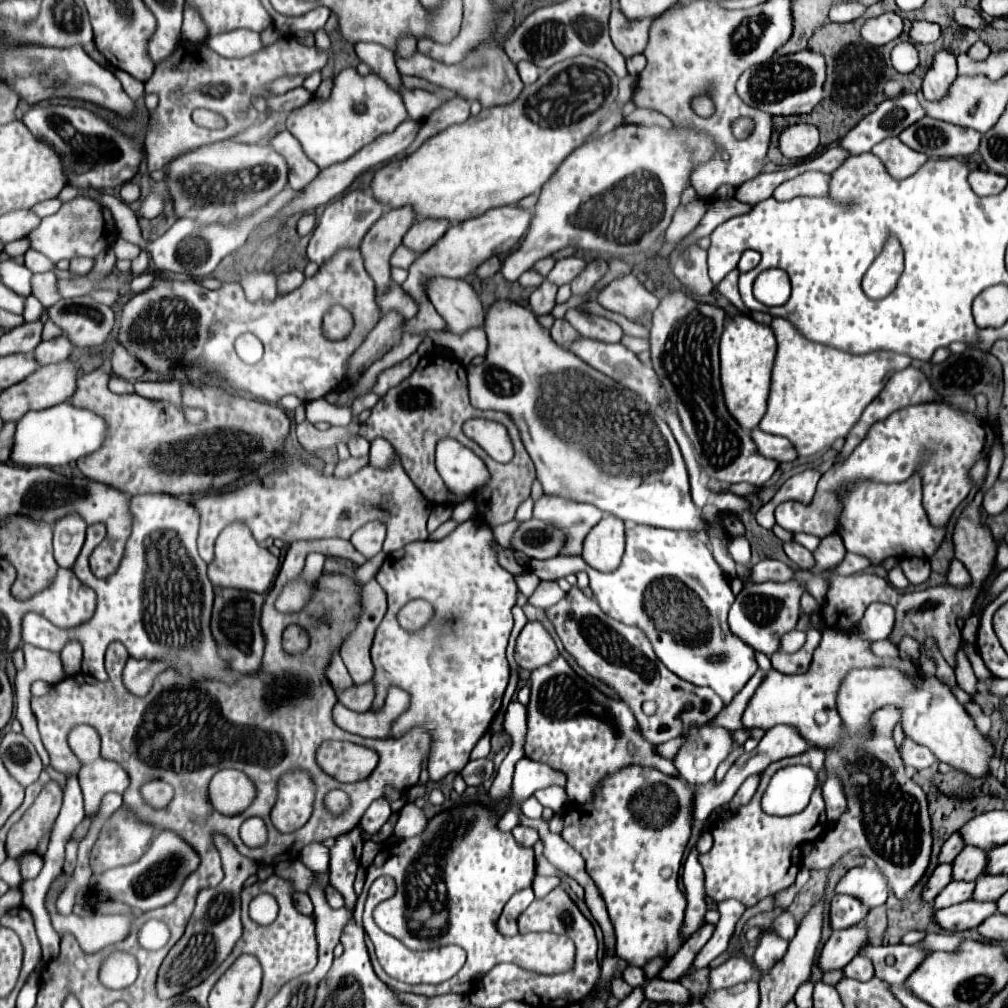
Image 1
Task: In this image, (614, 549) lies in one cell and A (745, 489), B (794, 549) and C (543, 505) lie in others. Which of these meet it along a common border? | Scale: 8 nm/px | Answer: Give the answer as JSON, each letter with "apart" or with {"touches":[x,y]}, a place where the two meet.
{"A":"apart","B":"apart","C":{"touches":[589,532]}}

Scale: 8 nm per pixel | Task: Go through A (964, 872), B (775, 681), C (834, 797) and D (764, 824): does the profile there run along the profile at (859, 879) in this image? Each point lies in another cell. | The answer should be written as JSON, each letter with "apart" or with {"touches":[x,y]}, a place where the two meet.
{"A":"apart","B":{"touches":[881,874]},"C":"apart","D":"apart"}

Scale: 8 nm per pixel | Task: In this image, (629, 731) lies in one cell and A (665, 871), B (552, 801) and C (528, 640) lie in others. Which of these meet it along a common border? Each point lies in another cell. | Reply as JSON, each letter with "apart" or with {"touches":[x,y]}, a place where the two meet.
{"A":{"touches":[617,770]},"B":{"touches":[566,794]},"C":{"touches":[544,664]}}

